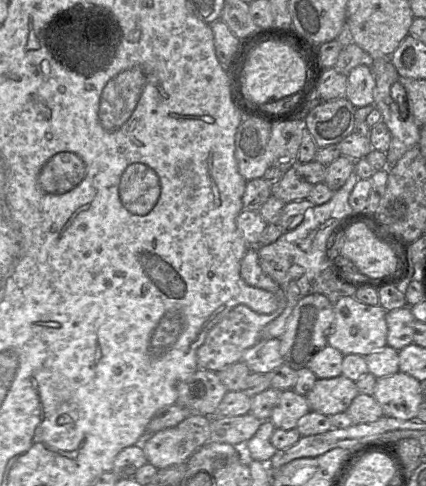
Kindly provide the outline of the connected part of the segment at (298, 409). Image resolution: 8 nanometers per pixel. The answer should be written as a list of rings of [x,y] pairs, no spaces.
[[[293,389],[281,393],[269,420],[276,428],[290,430],[297,428],[304,416],[311,411],[306,396]]]

